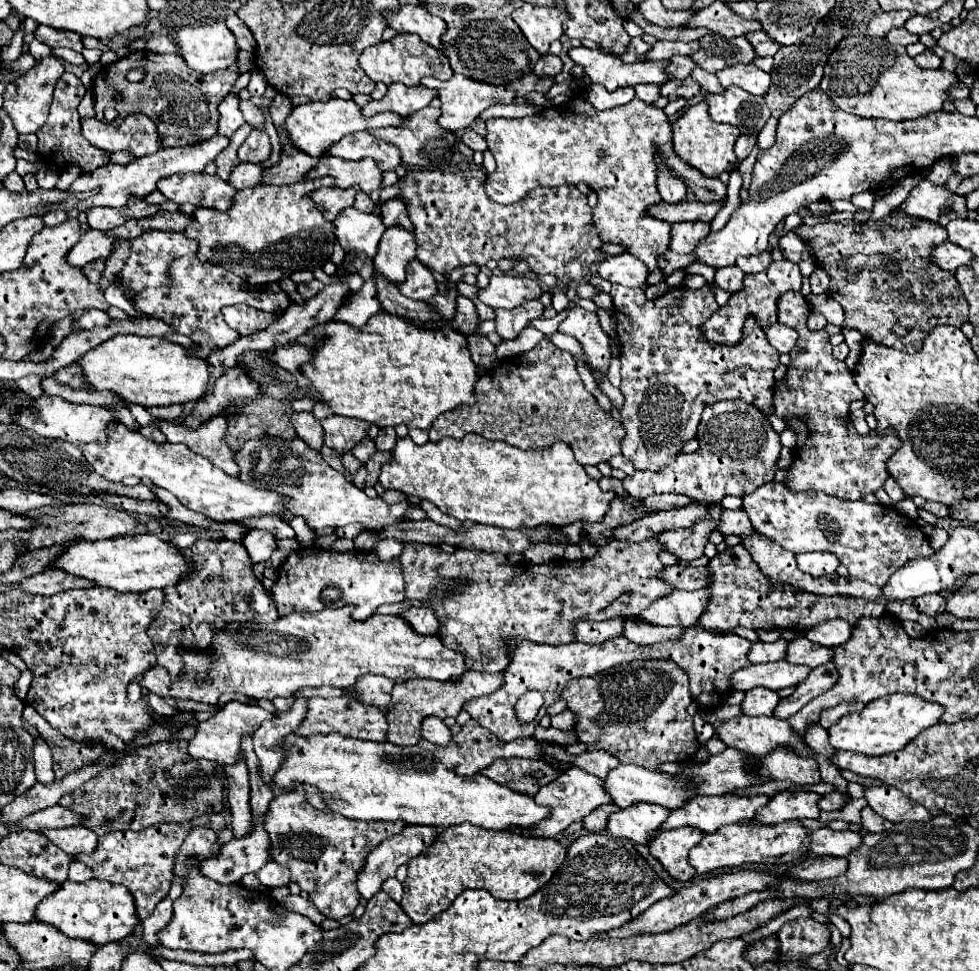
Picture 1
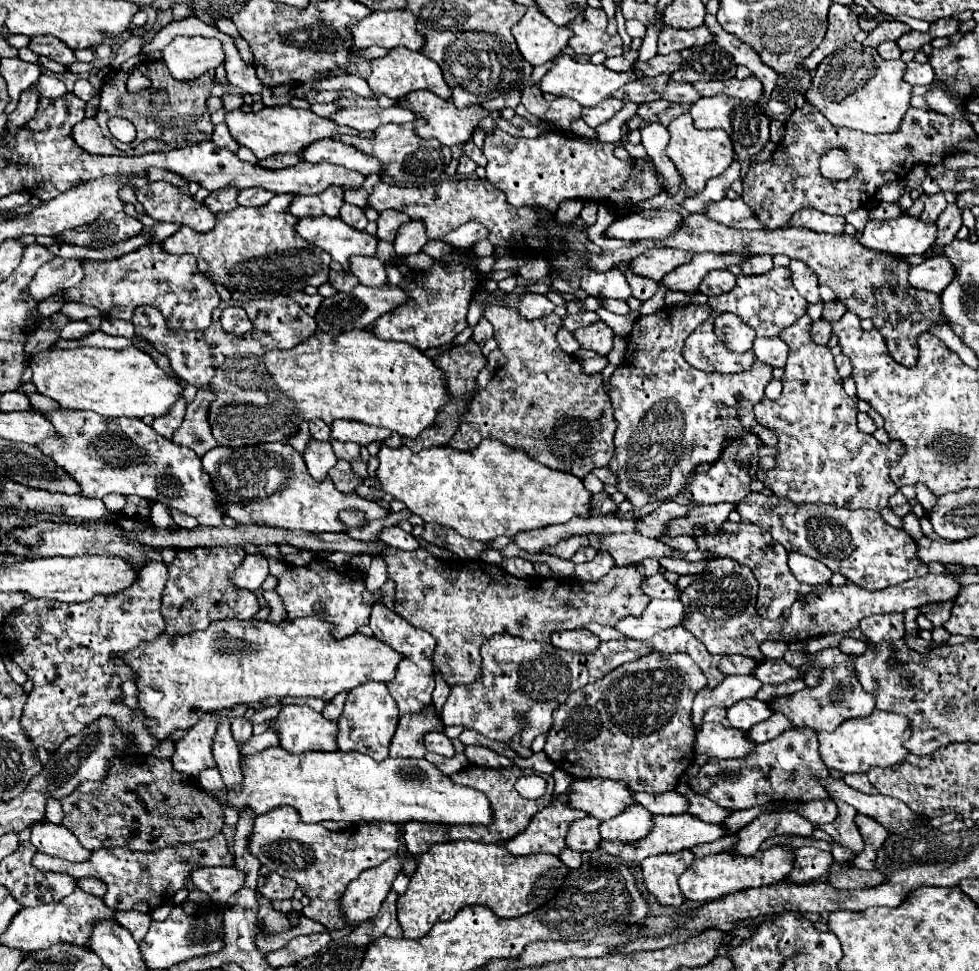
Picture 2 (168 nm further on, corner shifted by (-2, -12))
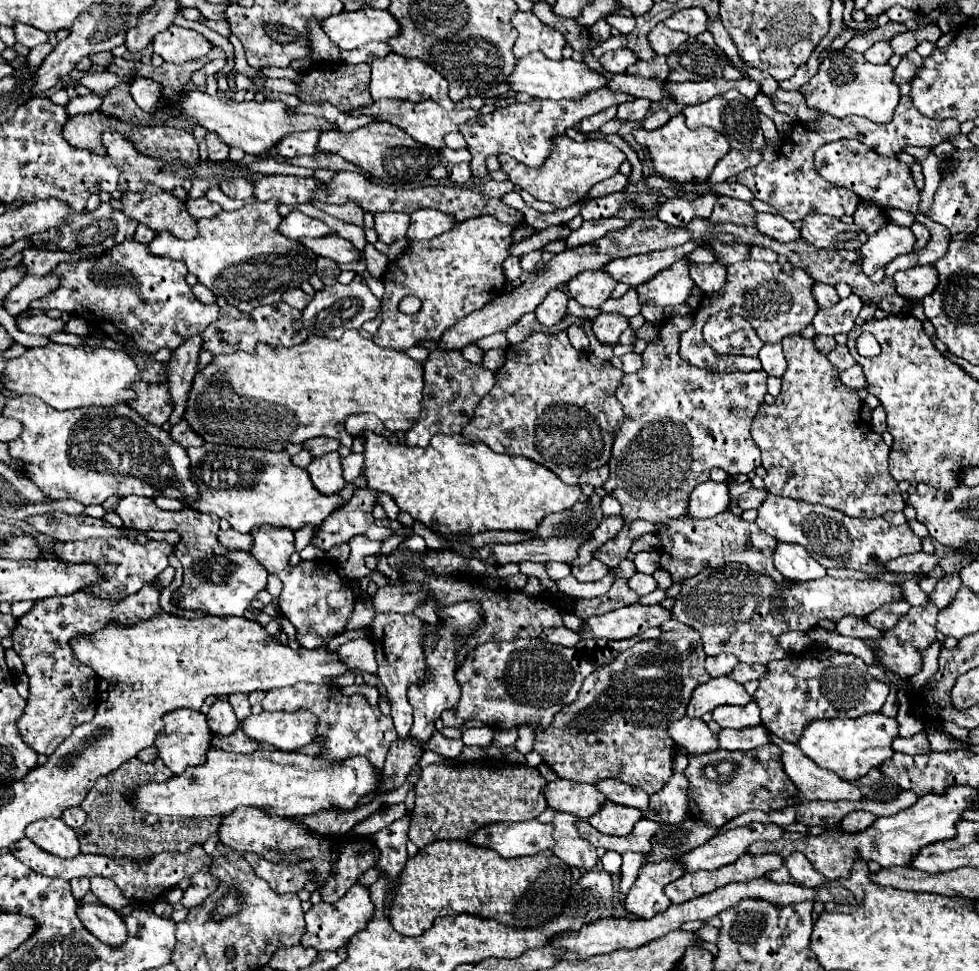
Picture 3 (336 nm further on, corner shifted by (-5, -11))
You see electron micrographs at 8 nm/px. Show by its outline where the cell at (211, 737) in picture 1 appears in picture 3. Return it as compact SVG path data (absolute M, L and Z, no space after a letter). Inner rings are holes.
M174 709L174 711L166 713L162 719L164 719L164 731L154 741L158 759L162 759L164 765L172 773L184 773L186 767L204 763L204 755L210 749L208 747L210 729L206 723L206 715L202 711L194 711L194 709Z

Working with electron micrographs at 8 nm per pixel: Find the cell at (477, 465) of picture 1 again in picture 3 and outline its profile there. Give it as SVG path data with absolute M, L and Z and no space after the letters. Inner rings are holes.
M366 431L364 439L364 465L362 475L370 489L388 493L396 505L410 513L414 521L424 523L434 531L434 523L442 535L458 535L468 533L476 535L482 531L518 531L518 529L534 529L544 513L556 513L570 509L578 501L588 501L588 497L580 491L578 485L562 483L552 471L534 463L528 457L516 455L498 455L484 443L472 443L464 435L444 435L438 433L430 439L428 447L408 447L408 445L390 445L382 435L374 435Z

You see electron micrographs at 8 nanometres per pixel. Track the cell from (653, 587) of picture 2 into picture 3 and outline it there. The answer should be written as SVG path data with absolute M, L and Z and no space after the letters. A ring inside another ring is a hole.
M644 573L632 575L632 577L628 579L628 583L630 583L632 591L636 591L638 595L648 595L648 593L652 593L652 591L656 589L654 577L652 577L652 575L644 575Z

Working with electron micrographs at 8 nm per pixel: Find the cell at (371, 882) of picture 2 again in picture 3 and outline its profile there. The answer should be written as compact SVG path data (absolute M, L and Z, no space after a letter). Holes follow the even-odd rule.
M356 883L334 905L332 903L312 905L312 909L306 913L306 931L300 939L300 945L312 947L316 951L336 951L344 947L352 939L352 935L356 935L356 931L362 931L366 927L372 913L374 913L374 905L370 901L368 887L360 887Z

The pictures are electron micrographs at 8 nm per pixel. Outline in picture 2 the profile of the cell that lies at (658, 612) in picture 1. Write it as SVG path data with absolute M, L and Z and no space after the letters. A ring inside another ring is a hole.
M651 600L639 618L625 618L617 624L617 630L633 640L649 640L659 630L681 626L685 618L685 606L681 600Z

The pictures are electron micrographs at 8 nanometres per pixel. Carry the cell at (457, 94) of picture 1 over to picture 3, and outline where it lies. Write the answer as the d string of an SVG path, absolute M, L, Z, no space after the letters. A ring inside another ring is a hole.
M382 99L382 101L374 101L370 107L366 109L358 109L358 111L350 111L350 113L364 113L370 115L374 119L380 121L388 121L390 125L402 129L404 133L408 133L412 139L416 139L418 143L426 145L426 147L444 147L444 135L450 131L458 131L458 123L454 119L454 113L444 111L438 103L434 103L432 99L424 99L420 103L396 103L396 99Z

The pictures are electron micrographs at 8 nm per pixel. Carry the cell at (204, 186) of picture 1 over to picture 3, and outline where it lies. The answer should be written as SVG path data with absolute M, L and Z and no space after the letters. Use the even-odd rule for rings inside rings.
M146 187L146 191L142 191L142 193L124 193L120 201L124 205L122 207L124 215L134 219L136 223L150 227L156 233L168 231L176 239L184 239L184 241L196 237L196 221L188 215L188 211L184 211L184 201L180 201L178 197L174 197L168 191L160 191L158 187Z

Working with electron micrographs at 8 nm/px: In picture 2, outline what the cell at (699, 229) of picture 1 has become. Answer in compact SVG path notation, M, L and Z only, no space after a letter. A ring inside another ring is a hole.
M655 246L655 248L649 248L647 252L643 252L641 256L637 256L631 262L631 268L641 276L649 276L659 282L667 272L675 270L677 266L689 264L691 258L693 258L693 252L689 252L689 250Z

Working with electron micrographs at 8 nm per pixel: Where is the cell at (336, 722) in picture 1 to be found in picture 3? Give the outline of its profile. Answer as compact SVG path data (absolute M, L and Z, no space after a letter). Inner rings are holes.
M262 711L240 721L240 729L258 745L268 743L280 751L294 751L316 739L316 717L310 711Z

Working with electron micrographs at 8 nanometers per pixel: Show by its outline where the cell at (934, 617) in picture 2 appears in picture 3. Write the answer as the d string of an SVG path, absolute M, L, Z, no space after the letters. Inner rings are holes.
M946 573L940 581L938 581L938 585L936 585L936 589L934 589L934 593L930 595L930 599L934 601L934 605L938 607L938 609L944 609L952 599L954 599L954 595L956 595L956 591L960 589L960 577L958 577L958 573Z

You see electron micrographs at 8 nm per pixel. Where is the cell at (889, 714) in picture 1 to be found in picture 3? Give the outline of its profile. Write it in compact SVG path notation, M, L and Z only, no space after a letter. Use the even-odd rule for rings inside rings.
M868 713L856 719L816 719L804 727L804 735L798 747L806 757L810 757L818 767L834 771L844 781L854 781L866 775L872 767L880 767L892 757L892 741L898 737L898 721L882 713Z

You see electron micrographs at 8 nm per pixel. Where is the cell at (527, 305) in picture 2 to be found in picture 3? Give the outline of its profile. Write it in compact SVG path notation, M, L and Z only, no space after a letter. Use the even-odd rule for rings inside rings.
M554 289L546 295L546 299L536 307L536 317L542 325L552 327L556 323L560 323L566 317L566 309L568 309L568 295L562 289Z

